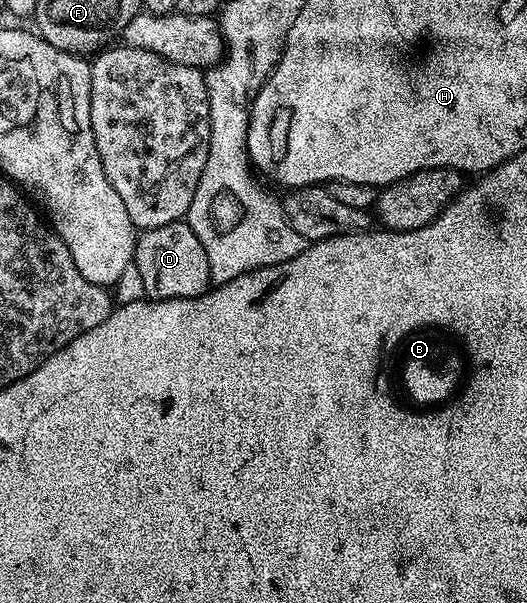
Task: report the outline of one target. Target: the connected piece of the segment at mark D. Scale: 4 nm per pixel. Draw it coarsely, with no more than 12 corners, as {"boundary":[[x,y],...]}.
{"boundary":[[184,220],[144,230],[133,252],[146,298],[211,288],[205,245]]}

